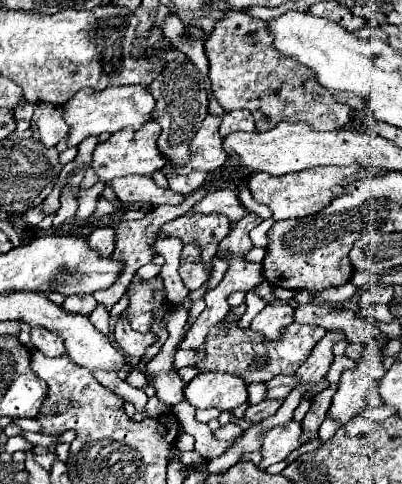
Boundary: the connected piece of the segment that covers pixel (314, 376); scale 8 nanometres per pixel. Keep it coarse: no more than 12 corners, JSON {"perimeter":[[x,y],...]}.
{"perimeter":[[326,331],[310,359],[296,371],[302,385],[316,383],[334,361],[342,331]]}

